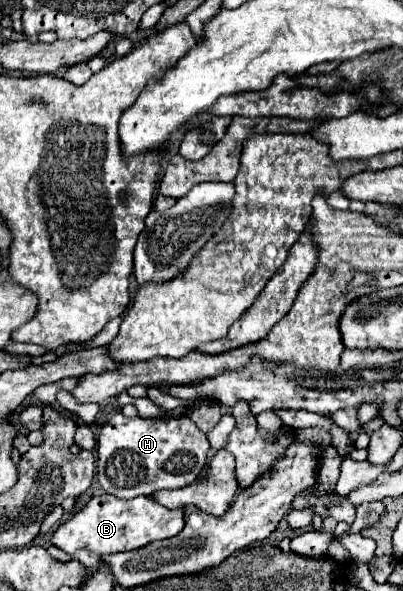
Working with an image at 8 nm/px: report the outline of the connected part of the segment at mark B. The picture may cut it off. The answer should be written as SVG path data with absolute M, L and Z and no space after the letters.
M100 494L94 496L80 512L76 512L68 522L60 524L52 532L52 544L68 554L74 554L80 548L86 548L96 554L116 554L116 552L138 550L154 540L172 538L178 532L182 532L182 528L184 528L182 508L168 510L158 502L152 502L152 498L148 496L120 500L112 498L112 494Z

